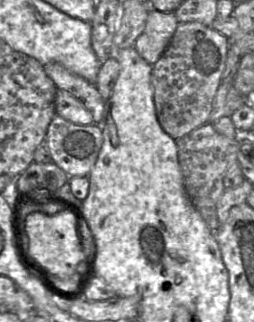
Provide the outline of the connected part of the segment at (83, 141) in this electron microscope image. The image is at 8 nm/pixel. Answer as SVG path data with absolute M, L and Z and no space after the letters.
M55 115L51 120L44 143L52 162L70 177L88 177L103 144L100 125L74 124Z

